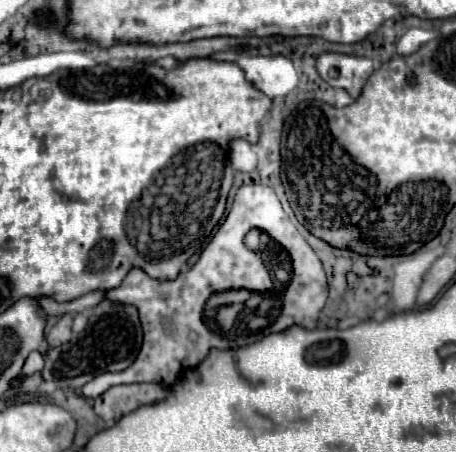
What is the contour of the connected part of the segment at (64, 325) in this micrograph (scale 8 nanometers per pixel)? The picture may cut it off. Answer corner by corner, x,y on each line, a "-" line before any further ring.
63,314
57,320
57,324
47,334
49,346
59,346
59,344
65,344
67,340
71,340
71,322
73,322
71,314

